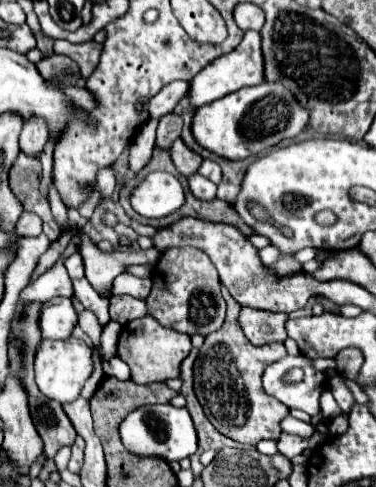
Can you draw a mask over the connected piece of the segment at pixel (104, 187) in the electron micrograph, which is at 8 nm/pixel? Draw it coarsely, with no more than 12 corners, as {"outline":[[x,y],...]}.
{"outline":[[105,166],[97,172],[97,190],[103,198],[113,194],[115,170]]}

